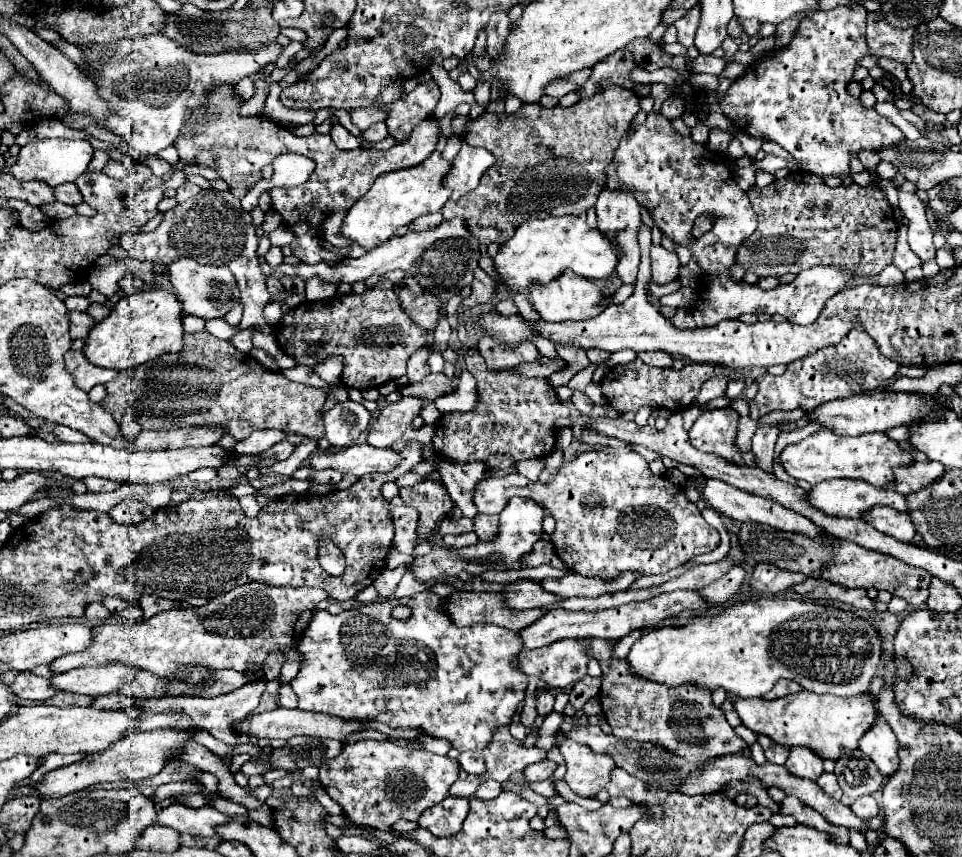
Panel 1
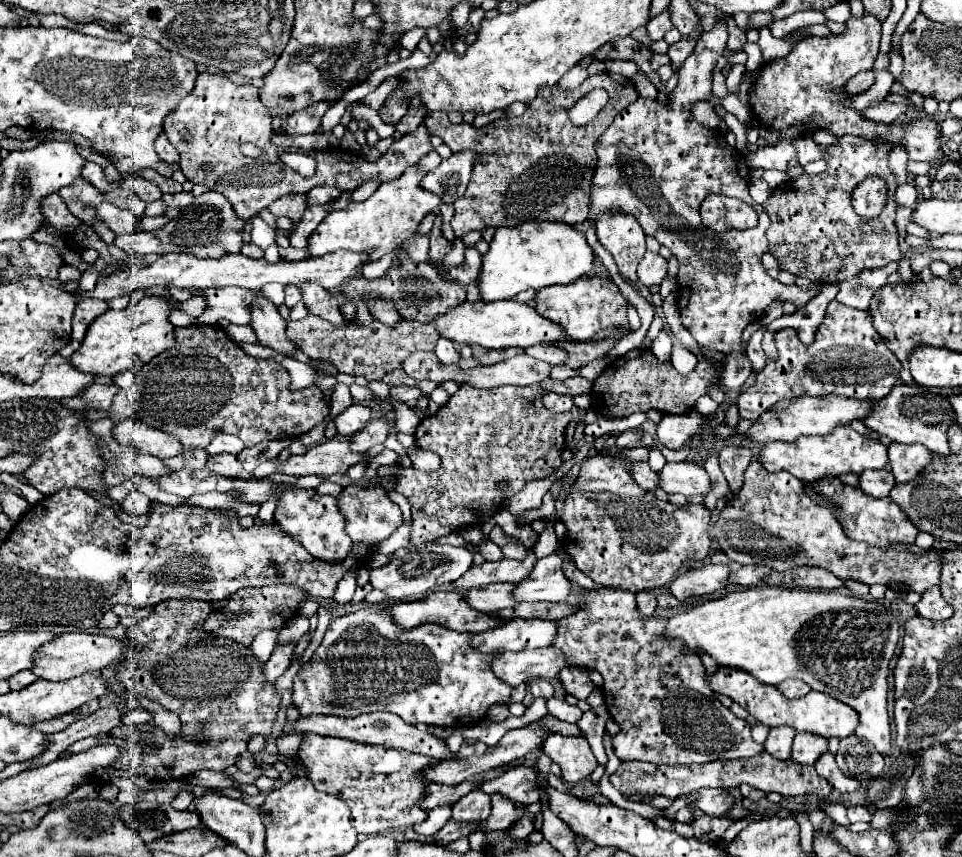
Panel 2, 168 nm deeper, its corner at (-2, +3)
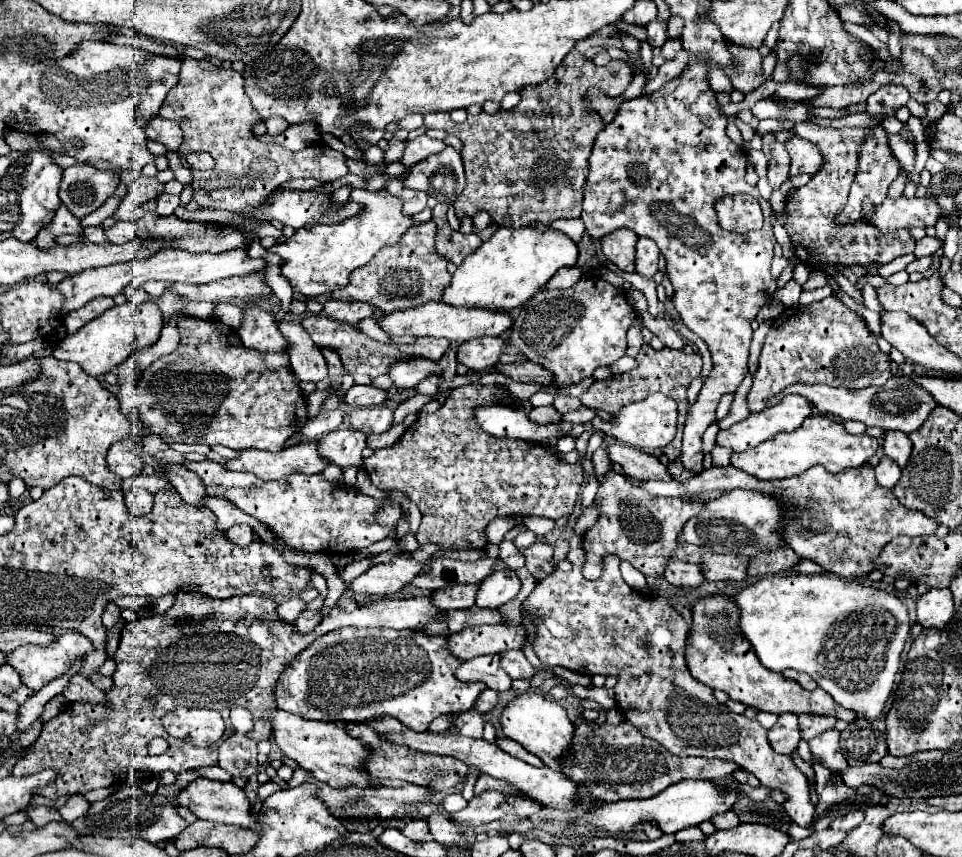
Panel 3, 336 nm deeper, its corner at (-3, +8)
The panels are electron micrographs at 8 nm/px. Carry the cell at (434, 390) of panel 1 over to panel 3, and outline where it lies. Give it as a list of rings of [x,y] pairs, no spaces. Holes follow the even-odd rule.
[[[352,386],[346,394],[344,394],[344,402],[352,408],[360,408],[360,406],[376,406],[382,404],[386,400],[386,392],[378,390],[374,386]]]

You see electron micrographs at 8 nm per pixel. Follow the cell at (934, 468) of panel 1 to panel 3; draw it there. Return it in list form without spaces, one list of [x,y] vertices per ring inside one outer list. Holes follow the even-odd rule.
[[[884,432],[884,440],[882,440],[882,450],[888,458],[892,458],[900,468],[906,466],[910,452],[912,452],[912,444],[910,438],[902,432]]]

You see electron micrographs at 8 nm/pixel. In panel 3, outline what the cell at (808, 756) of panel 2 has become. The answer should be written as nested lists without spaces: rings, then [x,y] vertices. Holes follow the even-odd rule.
[[[798,716],[800,720],[800,732],[804,740],[810,740],[826,730],[832,730],[836,720],[832,716]]]

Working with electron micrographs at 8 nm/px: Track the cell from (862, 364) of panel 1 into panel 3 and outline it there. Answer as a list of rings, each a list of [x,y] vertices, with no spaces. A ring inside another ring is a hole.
[[[828,296],[808,306],[796,304],[786,308],[772,322],[748,394],[748,408],[750,412],[764,410],[770,396],[782,392],[794,382],[866,388],[886,384],[890,376],[890,358],[880,352],[876,338],[866,330],[864,318],[852,312],[838,298]]]

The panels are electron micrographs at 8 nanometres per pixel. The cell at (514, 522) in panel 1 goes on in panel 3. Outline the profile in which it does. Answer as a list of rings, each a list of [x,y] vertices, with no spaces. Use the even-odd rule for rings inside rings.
[[[398,556],[386,564],[374,564],[368,572],[350,582],[350,590],[374,596],[394,596],[398,590],[408,586],[428,562],[432,560],[416,562],[408,556]]]

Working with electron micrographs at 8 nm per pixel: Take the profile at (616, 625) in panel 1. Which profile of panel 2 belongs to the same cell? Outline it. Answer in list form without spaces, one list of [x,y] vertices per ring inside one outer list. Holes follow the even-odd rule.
[[[513,619],[497,629],[477,633],[471,641],[481,653],[493,651],[521,651],[521,649],[539,649],[549,647],[557,637],[555,621],[539,619]]]

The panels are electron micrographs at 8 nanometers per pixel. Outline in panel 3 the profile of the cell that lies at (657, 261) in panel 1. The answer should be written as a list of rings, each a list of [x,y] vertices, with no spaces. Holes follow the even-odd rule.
[[[640,238],[636,242],[636,270],[638,274],[652,278],[658,272],[658,246],[650,238]]]

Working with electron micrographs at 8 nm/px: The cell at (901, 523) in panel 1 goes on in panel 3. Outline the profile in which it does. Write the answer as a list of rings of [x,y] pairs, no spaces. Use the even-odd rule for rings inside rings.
[[[864,464],[862,468],[850,468],[846,472],[840,474],[830,474],[826,472],[822,466],[814,466],[806,472],[802,472],[800,476],[792,476],[792,478],[784,478],[784,480],[776,480],[776,482],[764,482],[758,480],[734,466],[712,466],[708,470],[702,470],[698,476],[688,478],[684,484],[678,480],[670,480],[670,482],[662,482],[662,480],[644,480],[636,484],[638,488],[644,488],[646,492],[650,492],[652,496],[670,496],[670,498],[684,498],[686,492],[690,494],[698,494],[698,492],[710,492],[710,490],[734,490],[734,488],[750,488],[750,490],[758,490],[758,492],[766,492],[772,494],[780,500],[784,500],[786,506],[792,506],[792,512],[784,514],[784,530],[782,530],[782,540],[802,558],[810,558],[812,562],[816,562],[818,566],[822,566],[826,572],[836,574],[840,578],[860,578],[866,576],[870,572],[876,570],[874,566],[874,558],[880,554],[882,546],[886,542],[890,542],[892,538],[906,534],[906,536],[922,536],[922,534],[934,534],[936,528],[940,526],[938,522],[930,520],[930,516],[922,516],[922,512],[914,512],[910,508],[902,508],[902,504],[898,504],[898,500],[894,500],[894,494],[890,488],[882,488],[876,480],[874,480],[874,468],[870,464]]]

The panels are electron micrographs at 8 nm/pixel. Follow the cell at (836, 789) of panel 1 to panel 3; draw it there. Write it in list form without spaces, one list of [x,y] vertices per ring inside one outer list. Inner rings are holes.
[[[838,730],[822,732],[822,736],[814,736],[814,740],[810,740],[808,744],[810,744],[812,754],[822,760],[822,766],[830,768],[832,772],[840,772],[848,768],[840,752],[840,732]]]

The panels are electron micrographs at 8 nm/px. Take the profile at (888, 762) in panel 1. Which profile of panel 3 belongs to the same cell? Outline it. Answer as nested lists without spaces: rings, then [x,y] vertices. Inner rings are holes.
[[[798,574],[764,578],[732,598],[740,606],[740,628],[766,668],[774,672],[784,672],[786,668],[806,672],[834,698],[836,704],[870,720],[880,716],[892,692],[900,654],[910,634],[908,606],[898,596],[858,580],[844,580],[830,574]]]

